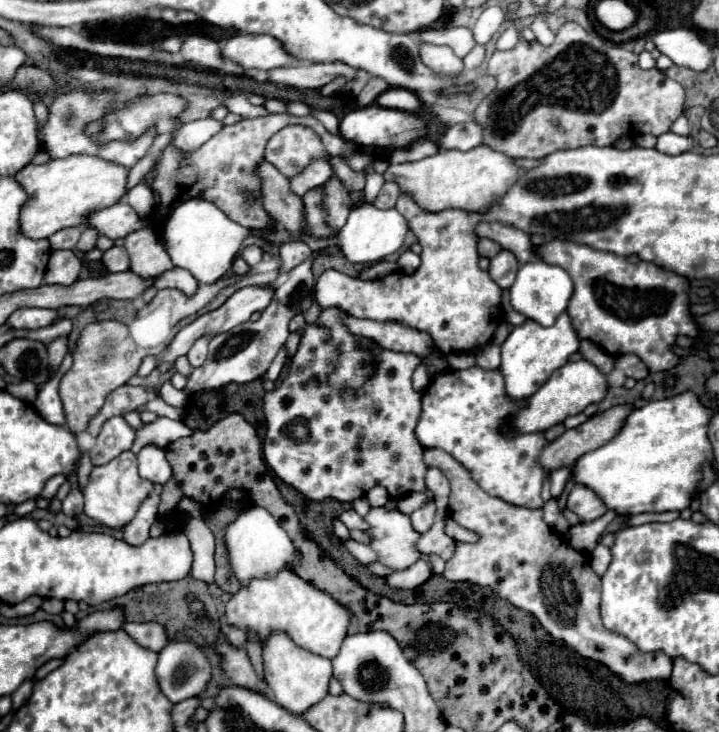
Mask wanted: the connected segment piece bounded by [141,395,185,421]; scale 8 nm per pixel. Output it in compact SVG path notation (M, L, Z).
M151 397L149 399L149 403L145 403L145 407L141 407L143 411L153 411L153 413L157 413L157 415L161 415L161 417L169 417L169 419L177 419L177 421L181 421L183 419L183 415L185 415L185 411L183 409L177 409L177 407L171 407L171 405L167 405L161 397Z

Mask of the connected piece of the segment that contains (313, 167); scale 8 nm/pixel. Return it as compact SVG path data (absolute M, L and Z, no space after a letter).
M313 161L301 175L291 179L291 189L297 195L303 195L305 191L323 185L329 179L329 163L327 161Z

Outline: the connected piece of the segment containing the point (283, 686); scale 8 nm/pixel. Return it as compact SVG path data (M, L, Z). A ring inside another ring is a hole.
M273 631L263 643L263 665L265 665L265 681L271 689L273 701L285 707L289 713L305 713L309 707L319 703L327 695L329 679L331 679L331 661L297 647L289 635L283 631Z

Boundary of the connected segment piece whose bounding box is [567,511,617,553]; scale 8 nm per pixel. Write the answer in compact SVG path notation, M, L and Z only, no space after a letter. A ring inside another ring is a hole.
M607 511L601 519L595 519L593 523L579 523L575 527L569 529L567 541L573 549L581 551L581 553L591 553L595 549L595 545L599 543L605 527L615 519L615 511Z

